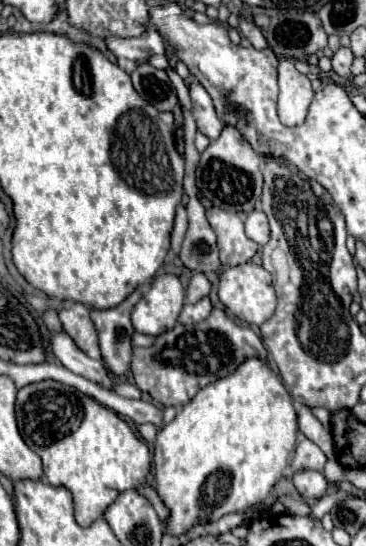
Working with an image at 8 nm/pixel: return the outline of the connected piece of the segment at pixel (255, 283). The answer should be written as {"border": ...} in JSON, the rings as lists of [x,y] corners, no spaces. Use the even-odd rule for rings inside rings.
{"border":[[[253,262],[247,264],[239,264],[233,268],[225,268],[221,278],[219,278],[219,300],[221,304],[241,322],[249,324],[249,326],[261,326],[265,320],[269,320],[275,312],[277,306],[277,298],[275,298],[275,290],[271,284],[271,274],[263,268],[257,266]]]}

